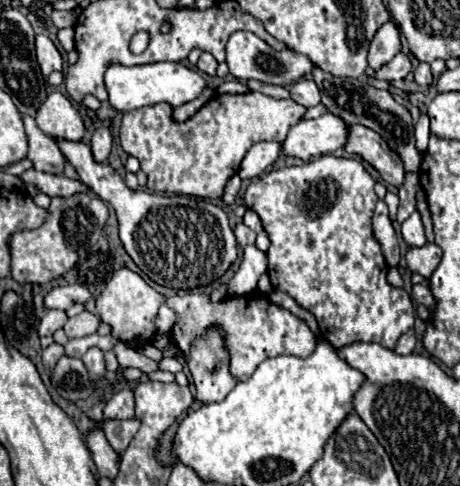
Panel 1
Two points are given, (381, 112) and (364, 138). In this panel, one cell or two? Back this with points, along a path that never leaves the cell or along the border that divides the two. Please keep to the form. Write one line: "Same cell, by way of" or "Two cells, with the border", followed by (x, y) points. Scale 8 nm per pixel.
Two cells, with the border (348, 124), (365, 125), (368, 129), (372, 129), (372, 131), (375, 131), (384, 139), (390, 151), (396, 152), (396, 155), (400, 157)

